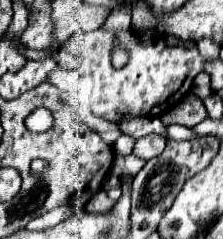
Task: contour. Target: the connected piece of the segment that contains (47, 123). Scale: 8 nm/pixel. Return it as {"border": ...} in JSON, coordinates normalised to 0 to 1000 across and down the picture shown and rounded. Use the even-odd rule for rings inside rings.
{"border":[[[161,456],[126,498],[117,498],[117,531],[152,556],[170,548],[206,548],[233,531],[233,481],[215,456]]]}

